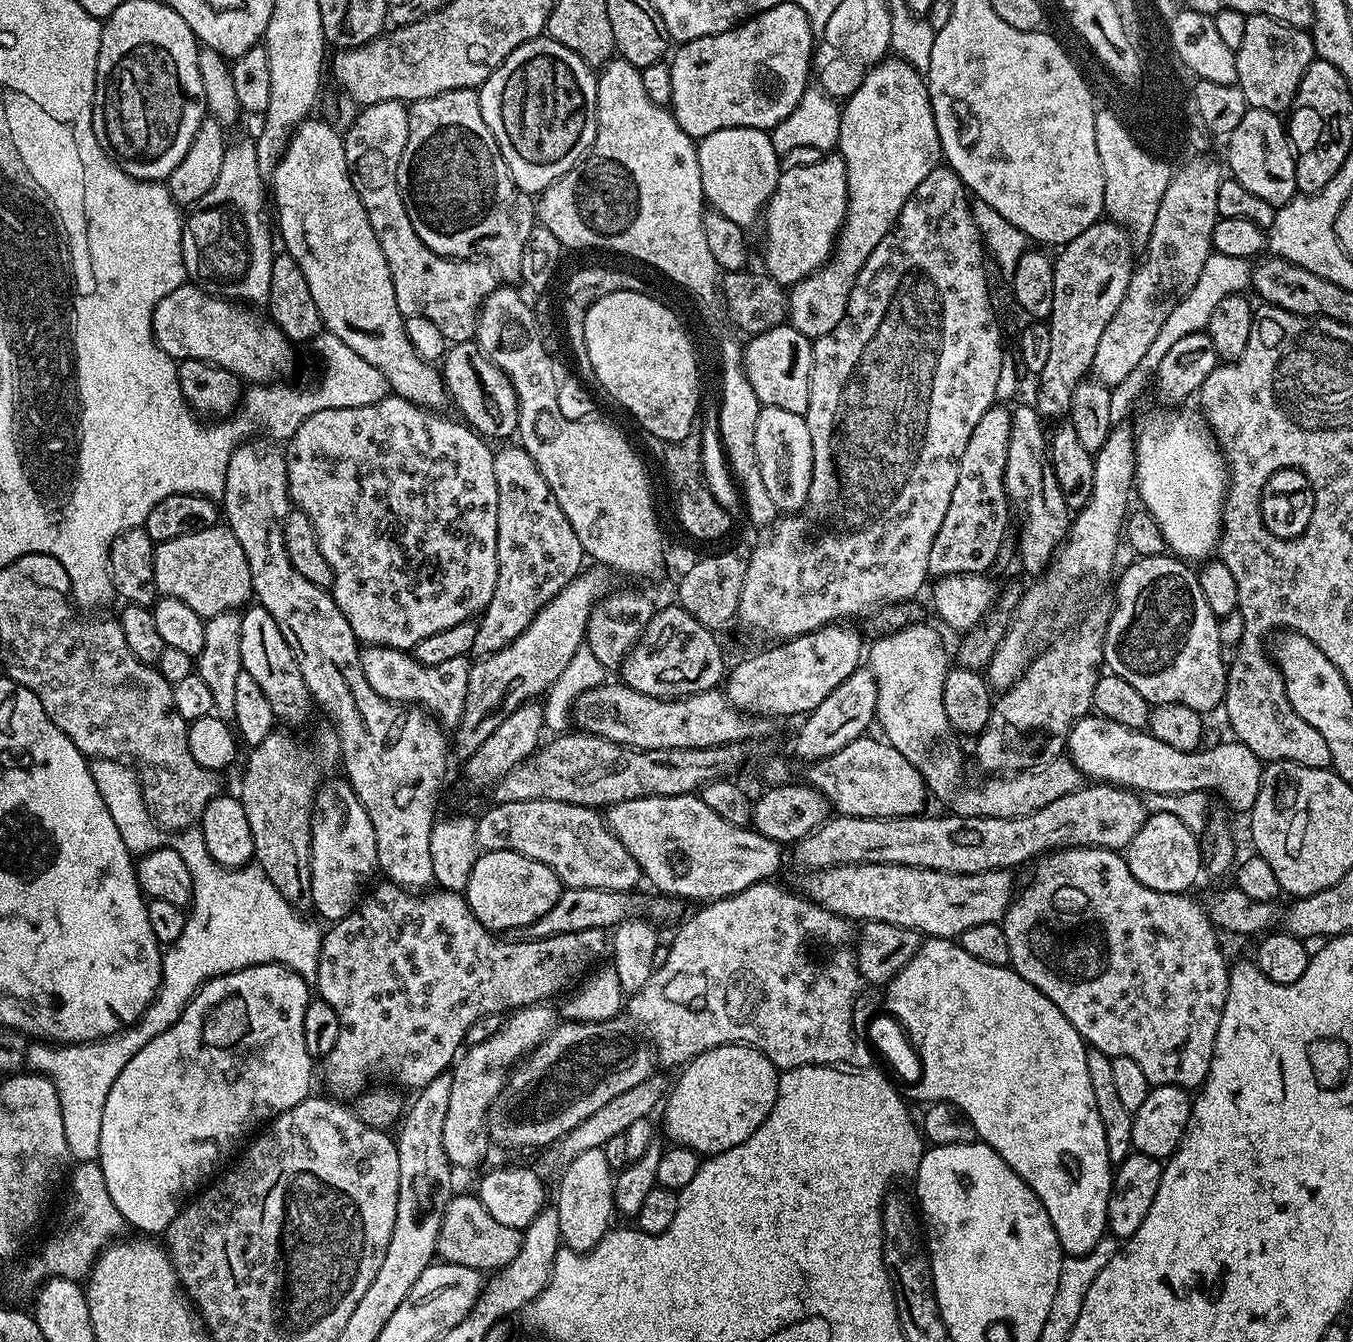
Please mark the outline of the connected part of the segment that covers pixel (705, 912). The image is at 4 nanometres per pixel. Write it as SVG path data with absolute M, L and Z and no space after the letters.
M776 882L751 884L738 894L721 900L713 900L697 908L700 909L677 930L676 937L670 940L665 965L652 973L650 982L646 982L642 990L631 993L626 1000L627 1015L645 1033L650 1034L654 1041L654 1051L661 1065L683 1066L695 1056L701 1056L706 1050L723 1044L747 1044L749 1048L756 1048L777 1070L791 1070L798 1066L810 1066L811 1064L847 1066L852 1070L864 1070L871 1065L868 1063L871 1062L872 1056L874 1060L874 1052L870 1047L868 1026L874 1016L874 1011L872 1012L873 989L862 978L856 965L853 944L854 928L849 921L843 916L818 906L799 891L787 892L786 889L779 888Z

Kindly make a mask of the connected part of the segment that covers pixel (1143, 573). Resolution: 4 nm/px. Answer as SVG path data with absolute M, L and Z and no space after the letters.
M1171 554L1142 556L1133 559L1133 561L1133 564L1121 574L1120 581L1116 584L1116 605L1111 605L1108 614L1108 629L1104 639L1104 662L1107 671L1118 678L1126 678L1126 682L1130 682L1130 686L1134 686L1134 690L1138 690L1138 694L1142 694L1142 698L1146 698L1149 705L1181 704L1182 706L1190 706L1190 710L1201 714L1209 714L1208 712L1214 711L1215 708L1217 711L1224 702L1224 687L1228 681L1228 673L1226 663L1220 653L1218 617L1212 613L1202 594L1199 575L1195 571L1191 572L1188 569L1191 567L1185 561Z

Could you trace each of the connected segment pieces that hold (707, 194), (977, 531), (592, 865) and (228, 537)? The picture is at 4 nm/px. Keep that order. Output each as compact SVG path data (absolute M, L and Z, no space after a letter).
M727 128L714 130L714 134L699 137L698 166L702 170L702 190L705 201L715 211L721 212L730 222L738 222L742 229L751 229L752 223L761 219L764 205L774 194L782 171L781 157L774 150L771 135L763 128Z
M993 406L982 414L978 426L974 426L974 434L970 434L970 442L966 442L966 450L958 466L958 482L954 485L954 494L950 494L950 507L946 509L946 518L942 518L942 527L938 529L938 538L934 538L934 546L930 546L928 570L933 577L987 573L1006 539L1004 527L1008 524L1010 497L1004 490L1004 471L1012 414L1007 407L1000 407Z
M553 800L493 803L491 807L486 809L484 813L479 813L476 822L476 842L484 852L513 852L514 854L522 854L526 858L534 858L534 862L542 862L546 866L550 866L550 870L554 870L554 874L560 879L564 888L597 888L598 890L614 890L615 892L632 892L635 889L635 884L641 883L642 873L638 862L634 862L630 850L626 850L626 846L622 846L622 842L618 842L618 838L608 829L607 819L597 809L578 806L570 802L554 802Z
M226 526L159 541L154 554L154 582L160 596L178 598L205 618L243 609L253 599L250 562L246 562L242 542Z

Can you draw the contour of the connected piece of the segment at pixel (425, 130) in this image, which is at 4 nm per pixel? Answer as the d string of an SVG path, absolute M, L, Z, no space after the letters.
M459 88L458 90L431 96L428 99L413 101L407 105L407 109L408 137L406 138L406 146L402 150L402 158L398 162L398 178L396 181L398 182L398 190L402 194L402 202L406 206L406 214L410 218L410 226L414 226L418 238L422 238L422 242L426 242L426 246L430 246L430 250L434 250L440 256L467 260L479 253L483 259L491 264L492 269L501 281L519 281L522 274L522 250L526 246L526 238L530 238L532 229L537 227L538 208L533 197L521 190L514 182L514 178L502 158L502 150L498 146L498 142L494 138L494 134L490 134L490 126L486 126L486 118L482 118L479 93L475 89Z

